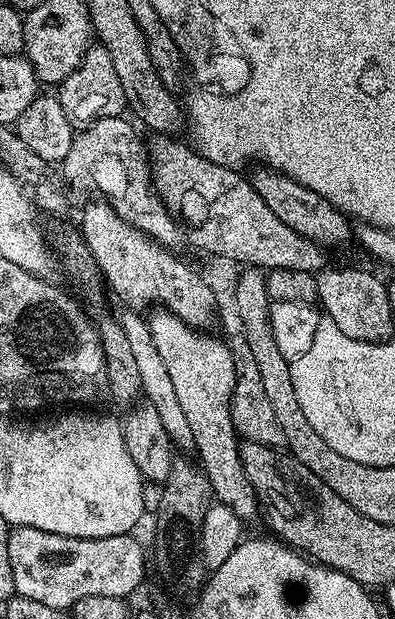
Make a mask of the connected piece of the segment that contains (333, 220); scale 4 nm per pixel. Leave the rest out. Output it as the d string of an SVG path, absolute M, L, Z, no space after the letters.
M260 171L255 174L252 173L251 176L255 190L259 190L259 198L263 198L263 202L267 202L267 207L286 226L291 226L291 230L295 230L295 234L303 234L307 238L311 238L316 244L320 244L329 250L332 250L336 244L347 243L349 238L351 240L350 221L345 213L341 212L331 202L327 202L327 198L315 194L315 190L307 190L307 186L295 182L295 178L284 176L281 172Z

